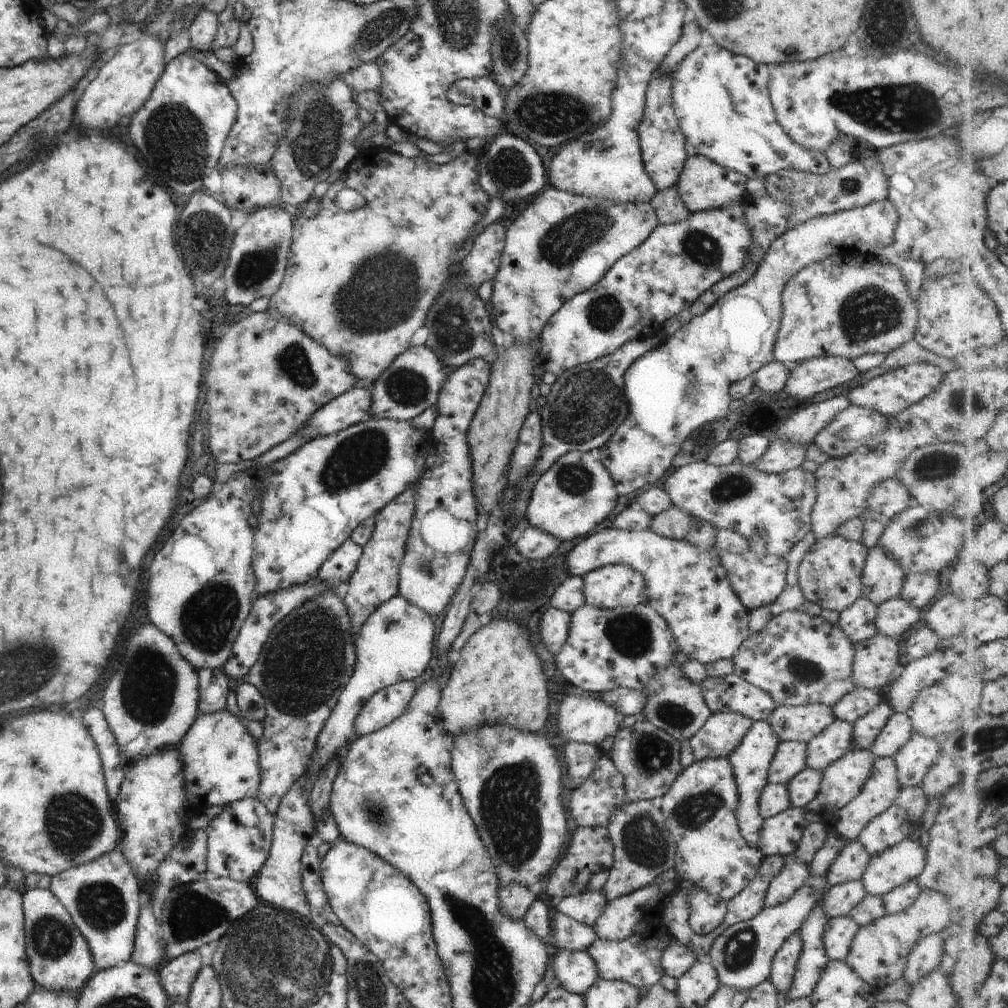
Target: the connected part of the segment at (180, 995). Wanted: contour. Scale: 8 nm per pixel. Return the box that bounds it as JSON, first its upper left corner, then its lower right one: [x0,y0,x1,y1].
[156,951,202,1003]

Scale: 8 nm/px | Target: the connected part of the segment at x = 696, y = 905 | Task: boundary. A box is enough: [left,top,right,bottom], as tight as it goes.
[687,885,727,935]

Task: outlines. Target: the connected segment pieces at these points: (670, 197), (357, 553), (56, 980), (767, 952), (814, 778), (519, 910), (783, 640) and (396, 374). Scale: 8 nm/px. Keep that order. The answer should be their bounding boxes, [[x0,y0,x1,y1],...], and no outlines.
[[649,186,692,225],[318,539,363,586],[23,888,96,993],[707,873,827,990],[786,767,822,809],[498,884,538,919],[731,609,856,707],[371,344,449,422]]

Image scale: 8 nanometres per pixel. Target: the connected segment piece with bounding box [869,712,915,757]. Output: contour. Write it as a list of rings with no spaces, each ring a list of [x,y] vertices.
[[[893,712],[869,750],[876,757],[893,757],[914,732],[907,713]]]

